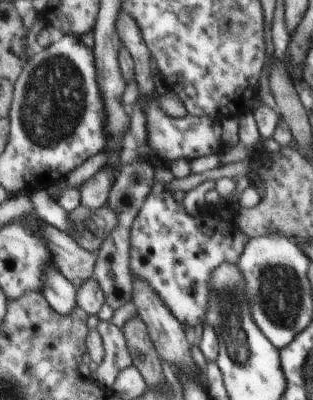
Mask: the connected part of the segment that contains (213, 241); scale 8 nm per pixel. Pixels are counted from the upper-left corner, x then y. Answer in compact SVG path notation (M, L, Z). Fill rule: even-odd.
M158 181L153 183L150 194L146 197L131 227L132 248L130 249L129 269L134 277L147 282L147 285L170 309L178 322L193 327L198 324L205 326L209 298L214 294L210 286L212 272L223 262L236 265L251 238L245 235L234 222L234 212L242 209L240 204L232 208L231 199L216 199L211 204L200 207L198 215L191 216L186 213L182 202L177 202L172 194L173 192L168 190L164 183Z

